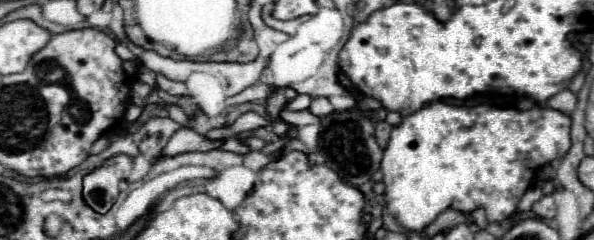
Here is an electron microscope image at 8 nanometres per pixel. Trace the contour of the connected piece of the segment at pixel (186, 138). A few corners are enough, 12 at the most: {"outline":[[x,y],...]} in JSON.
{"outline":[[180,128],[162,154],[214,150],[224,140],[210,140],[196,130]]}

